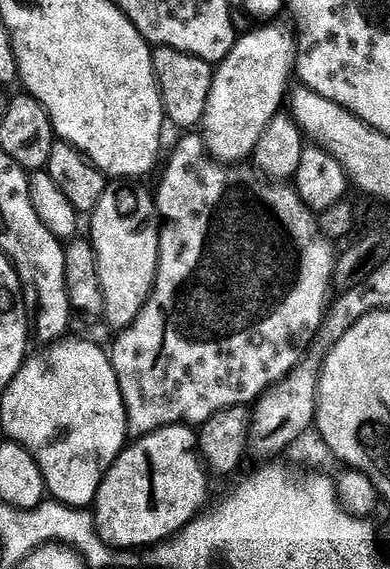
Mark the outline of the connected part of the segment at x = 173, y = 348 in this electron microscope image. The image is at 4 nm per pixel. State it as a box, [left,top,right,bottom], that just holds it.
[109,134,336,437]

